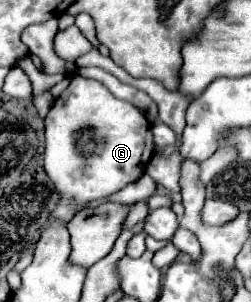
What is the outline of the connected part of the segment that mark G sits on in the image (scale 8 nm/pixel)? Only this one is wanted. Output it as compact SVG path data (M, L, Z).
M74 77L46 115L44 171L62 195L49 219L68 222L86 203L104 199L136 181L152 149L150 123L132 103L116 99L96 79Z

